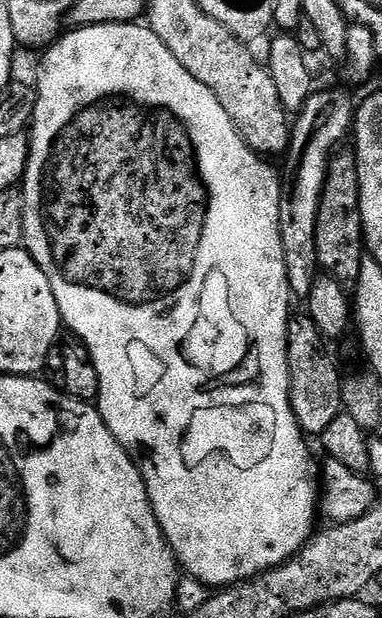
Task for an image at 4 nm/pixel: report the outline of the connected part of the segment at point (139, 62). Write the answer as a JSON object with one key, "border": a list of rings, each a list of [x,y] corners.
{"border":[[[144,23],[82,26],[73,28],[65,32],[55,43],[47,46],[43,54],[44,62],[40,65],[40,78],[34,81],[36,90],[36,106],[32,112],[30,122],[30,140],[28,142],[28,162],[22,182],[22,234],[23,248],[38,263],[42,269],[42,275],[50,279],[50,291],[54,291],[54,299],[58,299],[58,311],[61,322],[73,329],[75,336],[83,341],[88,353],[92,356],[94,367],[98,371],[98,387],[100,395],[98,398],[98,408],[106,427],[110,427],[110,435],[118,439],[118,443],[130,455],[133,463],[140,468],[142,479],[146,483],[148,498],[152,504],[154,515],[164,532],[164,538],[168,540],[168,545],[172,549],[172,554],[176,557],[176,564],[187,576],[198,579],[203,585],[209,587],[227,587],[236,585],[240,581],[247,581],[249,577],[257,577],[259,573],[264,573],[268,569],[273,569],[279,565],[285,565],[293,557],[299,554],[300,550],[307,544],[309,537],[313,536],[314,528],[312,524],[318,517],[318,465],[312,462],[312,453],[308,450],[305,433],[300,430],[300,425],[296,421],[296,416],[290,403],[290,375],[288,374],[288,319],[290,310],[288,304],[294,301],[292,288],[288,286],[286,279],[286,263],[282,255],[282,235],[280,234],[280,195],[282,192],[282,177],[276,174],[276,169],[272,165],[267,165],[265,158],[259,153],[255,153],[251,147],[238,135],[230,115],[222,111],[222,103],[214,99],[214,95],[154,35],[154,31]]]}

